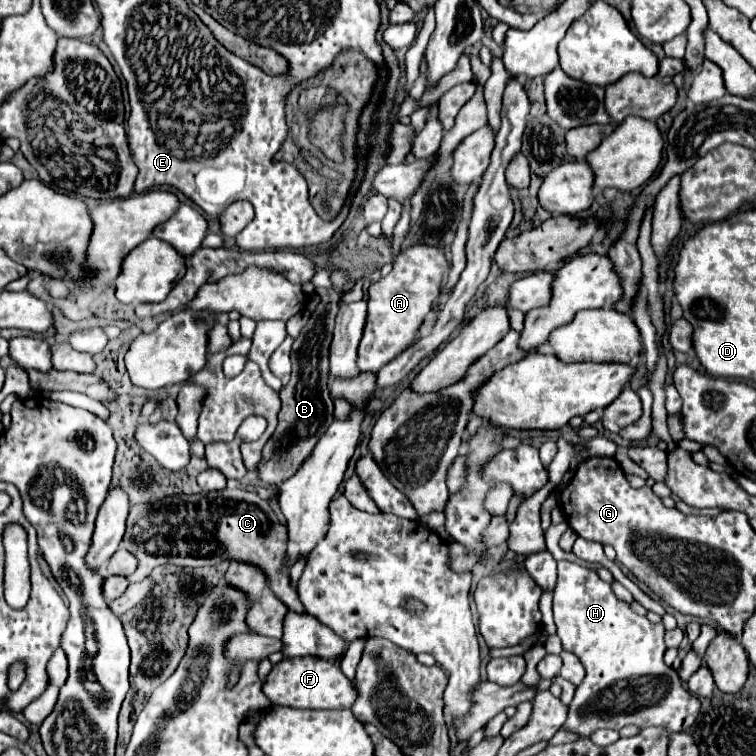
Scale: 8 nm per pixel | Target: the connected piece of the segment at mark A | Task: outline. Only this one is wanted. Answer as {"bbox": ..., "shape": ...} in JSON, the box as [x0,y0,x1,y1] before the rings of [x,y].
{"bbox":[357,246,449,374],"shape":[[[411,246],[397,256],[393,270],[385,278],[369,286],[367,322],[359,344],[359,360],[357,360],[361,372],[375,374],[381,366],[389,364],[405,348],[417,342],[417,332],[441,294],[441,280],[447,266],[449,262],[439,248]]]}

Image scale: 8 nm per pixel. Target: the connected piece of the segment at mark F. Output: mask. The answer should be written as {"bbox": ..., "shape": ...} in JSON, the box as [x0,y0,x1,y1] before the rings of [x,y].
{"bbox":[263,656,359,710],"shape":[[[301,656],[301,658],[283,658],[267,676],[263,692],[273,704],[289,708],[323,708],[323,710],[341,710],[353,708],[359,692],[355,684],[341,672],[341,668],[325,658]]]}

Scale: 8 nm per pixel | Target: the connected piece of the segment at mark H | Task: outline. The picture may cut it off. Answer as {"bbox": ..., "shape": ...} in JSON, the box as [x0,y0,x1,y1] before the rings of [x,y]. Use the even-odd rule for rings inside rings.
{"bbox":[553,562,701,736],"shape":[[[559,562],[559,578],[553,594],[553,616],[555,616],[557,636],[563,642],[563,650],[573,652],[581,660],[587,672],[587,676],[575,690],[575,696],[569,704],[569,716],[563,728],[579,736],[591,736],[599,728],[621,730],[627,724],[635,724],[639,728],[663,726],[669,732],[687,732],[693,726],[693,722],[699,716],[701,702],[697,696],[689,694],[683,688],[677,670],[669,668],[663,662],[663,652],[665,652],[663,624],[653,624],[647,618],[637,616],[627,602],[615,596],[611,586],[603,582],[597,576],[597,572],[581,568],[571,562]]]}

